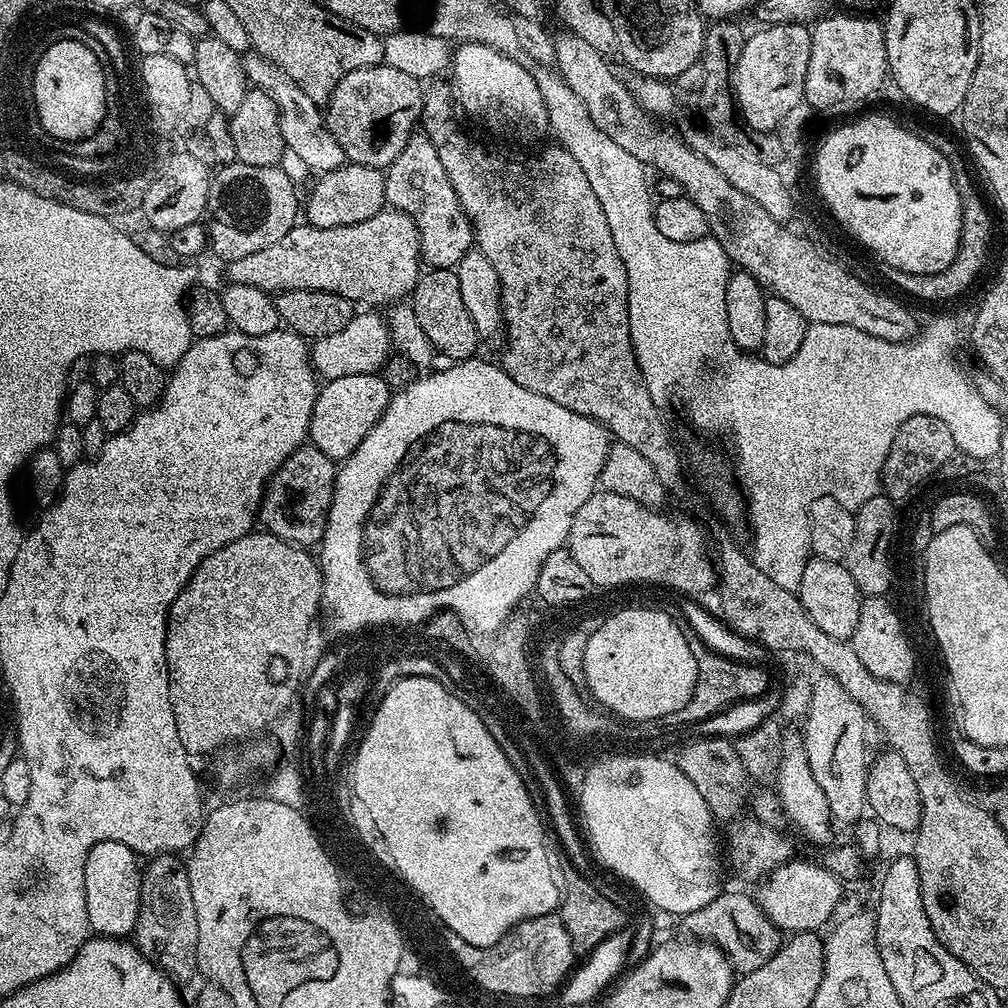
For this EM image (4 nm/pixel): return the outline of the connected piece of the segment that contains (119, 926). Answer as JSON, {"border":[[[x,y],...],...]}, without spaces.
{"border":[[[100,840],[88,852],[84,863],[86,914],[95,935],[128,938],[136,931],[142,864],[132,852],[133,845],[123,840]]]}

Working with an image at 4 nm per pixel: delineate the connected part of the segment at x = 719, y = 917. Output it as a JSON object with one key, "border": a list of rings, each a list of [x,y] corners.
{"border":[[[721,891],[702,910],[694,910],[683,917],[682,924],[689,937],[711,940],[728,955],[728,960],[737,973],[753,972],[758,966],[766,966],[774,954],[778,954],[782,943],[782,933],[768,915],[760,909],[759,903],[744,892]]]}

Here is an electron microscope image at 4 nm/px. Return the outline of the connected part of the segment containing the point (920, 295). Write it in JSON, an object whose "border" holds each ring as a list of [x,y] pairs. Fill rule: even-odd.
{"border":[[[956,180],[956,189],[958,198],[962,206],[962,234],[960,235],[960,245],[958,254],[954,262],[944,272],[938,274],[906,274],[899,272],[896,268],[888,268],[888,280],[896,288],[901,288],[908,296],[913,296],[916,300],[929,300],[930,303],[936,304],[939,300],[956,300],[976,279],[980,276],[980,271],[984,268],[984,263],[988,260],[990,249],[984,245],[984,215],[990,211],[989,205],[986,204],[985,197],[981,189],[970,188],[962,180]],[[972,196],[979,196],[972,198]]]}

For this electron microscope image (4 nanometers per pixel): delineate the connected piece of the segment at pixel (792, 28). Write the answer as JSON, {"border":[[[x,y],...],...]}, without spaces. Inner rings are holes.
{"border":[[[780,24],[757,27],[757,32],[747,37],[742,46],[742,54],[735,57],[732,74],[732,87],[744,121],[754,130],[776,132],[782,118],[789,114],[794,106],[804,99],[804,83],[806,82],[806,66],[810,64],[811,31],[802,24]]]}

